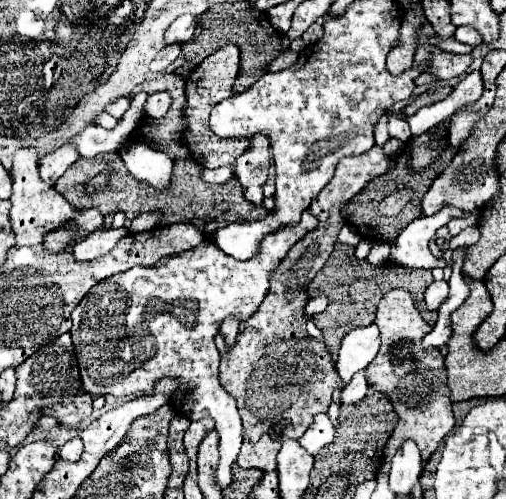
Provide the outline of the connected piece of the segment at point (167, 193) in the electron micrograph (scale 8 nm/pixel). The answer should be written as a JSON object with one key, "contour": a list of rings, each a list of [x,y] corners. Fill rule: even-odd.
{"contour":[[[101,153],[93,159],[79,159],[77,163],[73,163],[65,175],[57,181],[55,189],[77,209],[89,209],[95,207],[99,209],[103,215],[111,213],[111,211],[125,211],[127,219],[135,219],[141,213],[147,211],[159,211],[161,213],[161,221],[157,223],[161,225],[173,225],[173,223],[191,223],[195,227],[199,227],[205,235],[213,235],[217,229],[225,227],[227,223],[253,223],[263,219],[269,211],[261,205],[255,205],[251,201],[245,199],[243,187],[237,179],[231,179],[229,183],[223,185],[215,185],[215,183],[207,183],[201,177],[203,167],[193,159],[175,159],[173,161],[173,175],[171,175],[171,183],[167,189],[153,189],[149,183],[145,181],[137,181],[125,167],[123,159],[119,157],[119,153]],[[109,169],[109,185],[101,191],[93,191],[87,193],[85,185],[99,175],[101,171]]]}

